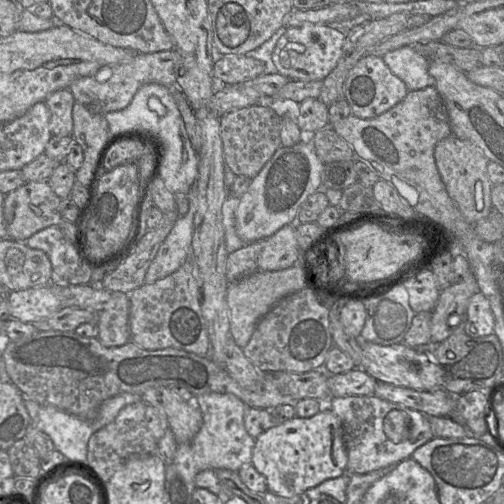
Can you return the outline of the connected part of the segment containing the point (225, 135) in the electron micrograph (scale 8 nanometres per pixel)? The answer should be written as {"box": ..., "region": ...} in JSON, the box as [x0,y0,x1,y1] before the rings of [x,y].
{"box":[219,105,282,178],"region":[[[252,105],[227,112],[219,120],[225,165],[237,176],[254,178],[282,146],[282,117],[277,113],[276,107]]]}

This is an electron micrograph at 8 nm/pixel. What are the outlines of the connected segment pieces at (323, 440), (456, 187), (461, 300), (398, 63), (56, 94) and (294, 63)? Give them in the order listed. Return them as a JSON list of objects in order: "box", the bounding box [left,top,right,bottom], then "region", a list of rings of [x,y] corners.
[{"box":[252,406,347,498],"region":[[[327,406],[310,418],[294,417],[256,438],[252,464],[265,476],[268,491],[291,498],[347,472],[347,451],[340,419]]]},{"box":[434,135,493,224],"region":[[[451,135],[436,144],[434,158],[445,189],[462,216],[471,224],[488,217],[492,212],[491,189],[493,185],[487,172],[489,160],[483,151],[475,144]]]},{"box":[431,273,478,342],"region":[[[473,273],[463,281],[451,284],[440,291],[431,317],[431,341],[441,342],[448,338],[459,325],[470,298],[477,292],[478,284]]]},{"box":[382,46,435,91],"region":[[[404,46],[382,56],[390,71],[402,80],[408,91],[435,86],[435,79],[428,73],[429,59],[413,46]]]},{"box":[45,90,75,136],"region":[[[56,90],[47,96],[45,102],[50,111],[49,129],[51,134],[56,136],[72,135],[72,109],[75,100],[70,90]]]},{"box":[270,24,346,81],"region":[[[303,24],[286,27],[270,57],[270,68],[290,80],[323,81],[336,67],[346,34],[324,24]]]}]

